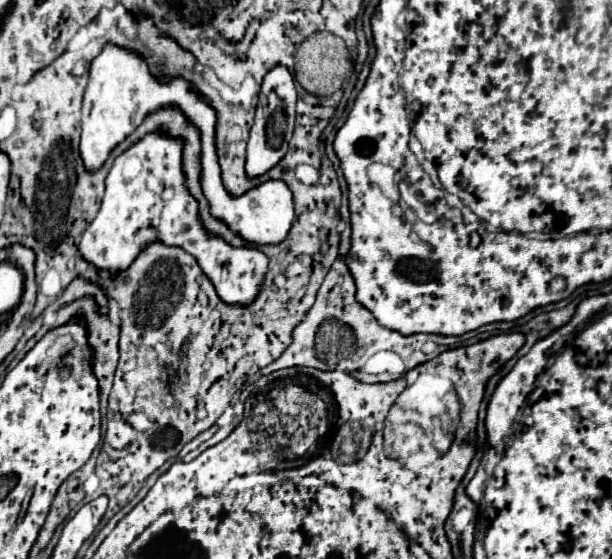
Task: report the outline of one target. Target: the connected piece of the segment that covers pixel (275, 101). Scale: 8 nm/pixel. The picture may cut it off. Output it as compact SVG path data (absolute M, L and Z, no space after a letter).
M279 64L271 68L259 90L259 104L255 110L255 122L251 126L251 136L247 142L247 176L259 176L265 174L271 166L275 166L287 152L289 140L293 136L293 124L295 124L295 102L297 102L297 90L295 80L287 66Z

